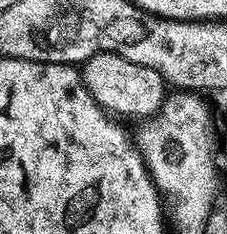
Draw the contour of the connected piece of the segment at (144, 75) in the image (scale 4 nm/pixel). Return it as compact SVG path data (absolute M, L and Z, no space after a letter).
M100 51L82 64L83 83L100 107L108 113L119 115L143 115L150 117L158 111L159 106L169 94L168 84L159 71L140 63L129 61L117 53Z

